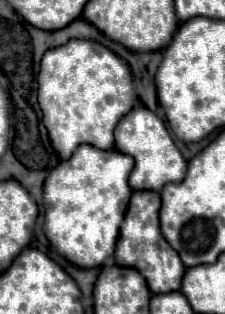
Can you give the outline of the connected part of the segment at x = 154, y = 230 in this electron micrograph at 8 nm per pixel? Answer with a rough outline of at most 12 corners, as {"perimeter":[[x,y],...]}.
{"perimeter":[[133,191],[115,247],[151,293],[185,273],[161,235],[157,191]]}

